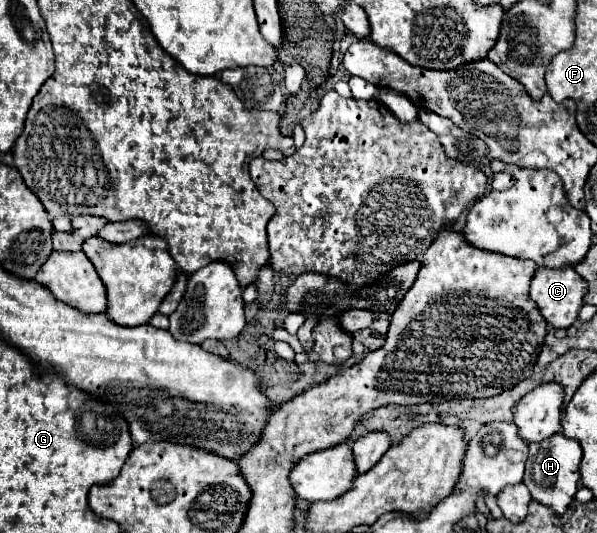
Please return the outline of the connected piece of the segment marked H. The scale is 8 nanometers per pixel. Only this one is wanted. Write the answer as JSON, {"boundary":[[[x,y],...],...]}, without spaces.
{"boundary":[[[555,433],[551,435],[551,439],[545,439],[543,443],[529,445],[529,457],[527,457],[523,483],[529,487],[531,497],[535,501],[549,507],[555,515],[563,515],[577,493],[577,483],[581,479],[579,463],[581,463],[579,443],[575,443],[575,439],[567,439],[561,433]]]}

